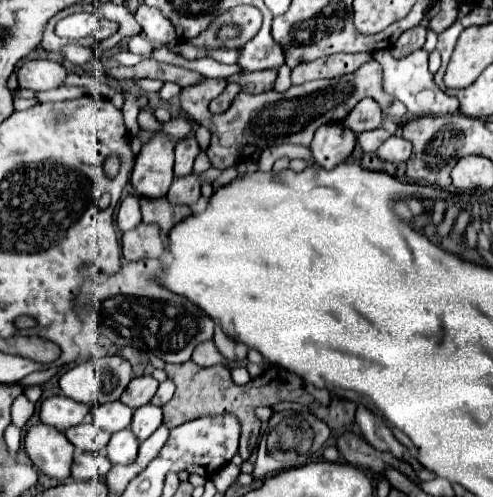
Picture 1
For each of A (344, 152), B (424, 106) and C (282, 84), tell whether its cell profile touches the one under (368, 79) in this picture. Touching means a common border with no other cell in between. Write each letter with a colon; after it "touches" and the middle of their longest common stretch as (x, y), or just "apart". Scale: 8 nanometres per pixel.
A: touches (320, 126)
B: touches (382, 82)
C: touches (284, 90)

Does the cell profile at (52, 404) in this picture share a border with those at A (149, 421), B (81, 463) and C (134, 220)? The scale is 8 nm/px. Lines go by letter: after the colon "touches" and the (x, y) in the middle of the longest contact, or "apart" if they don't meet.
A: apart
B: apart
C: apart

